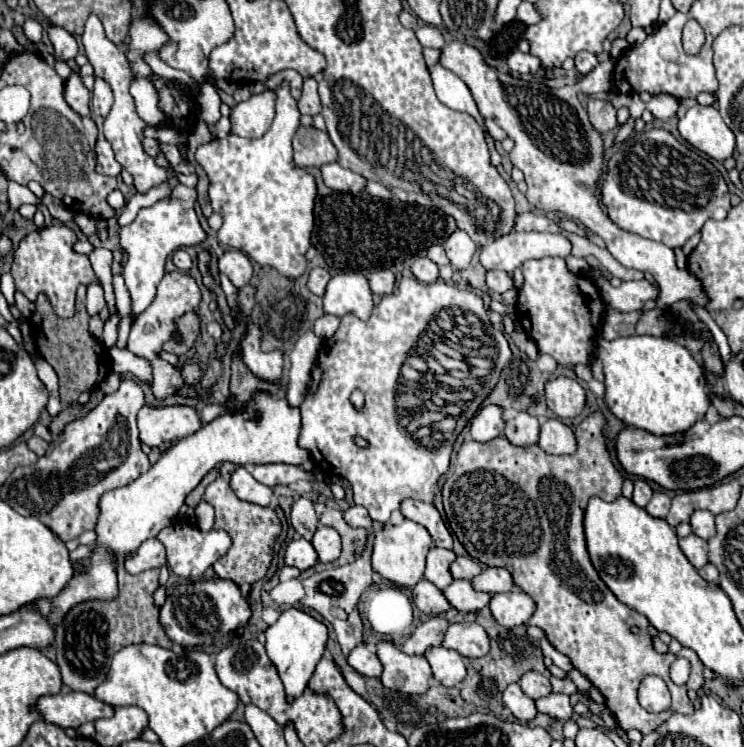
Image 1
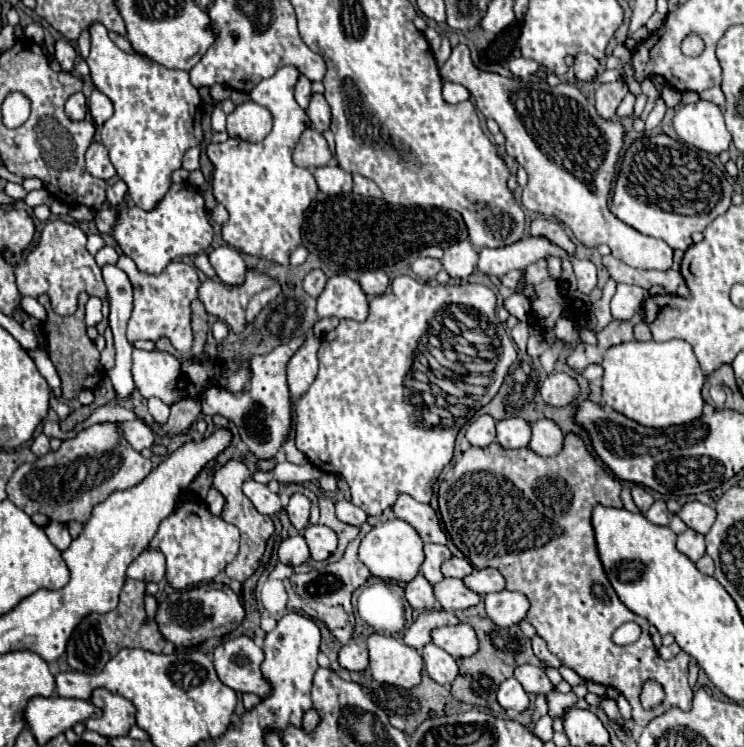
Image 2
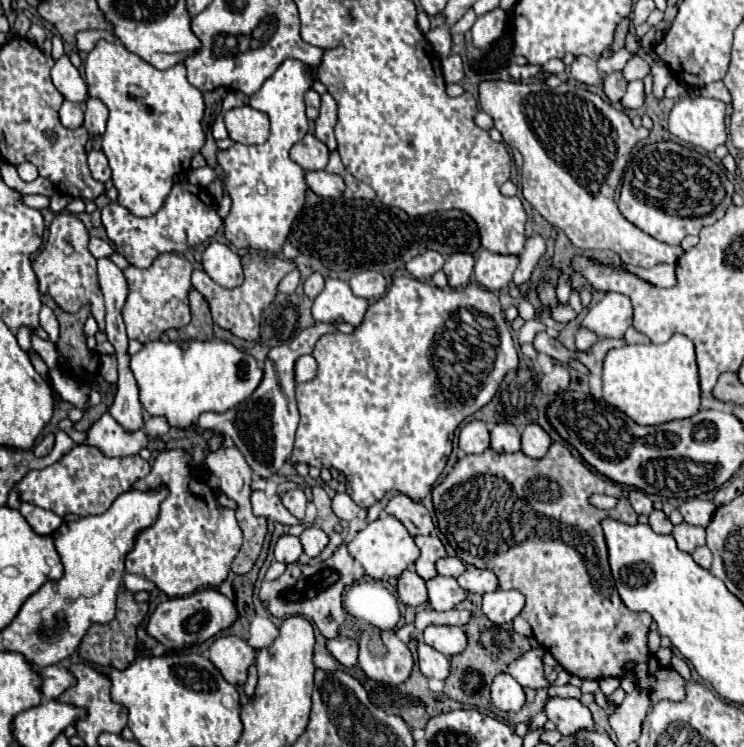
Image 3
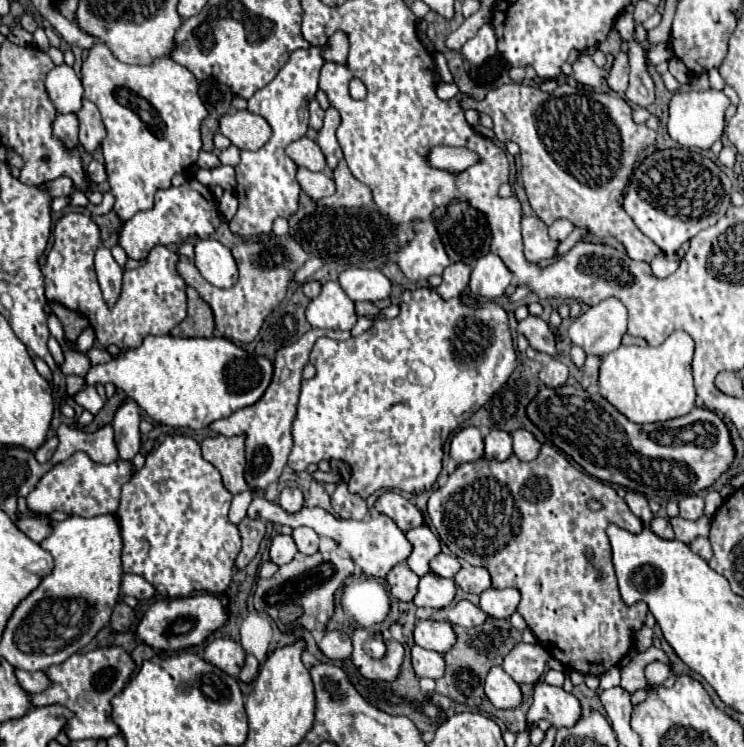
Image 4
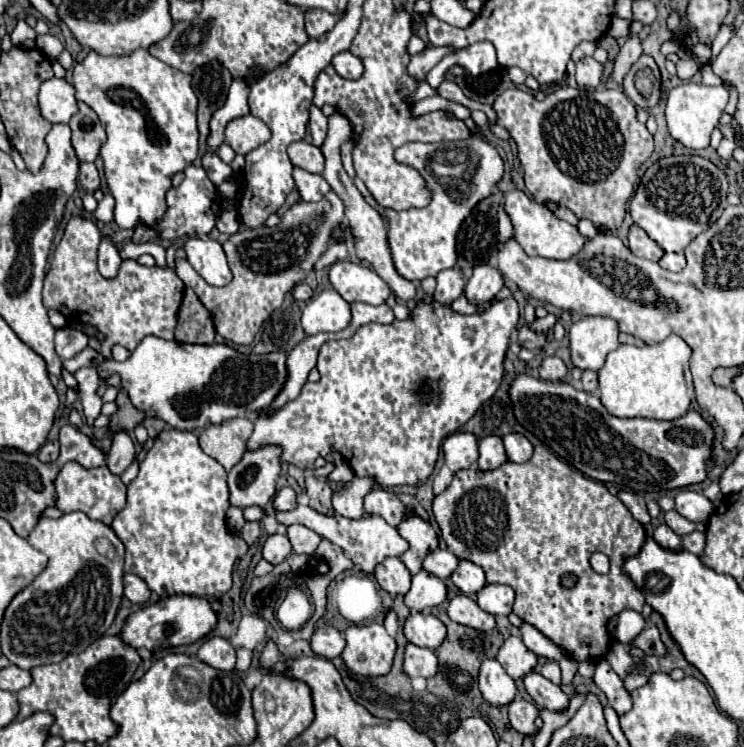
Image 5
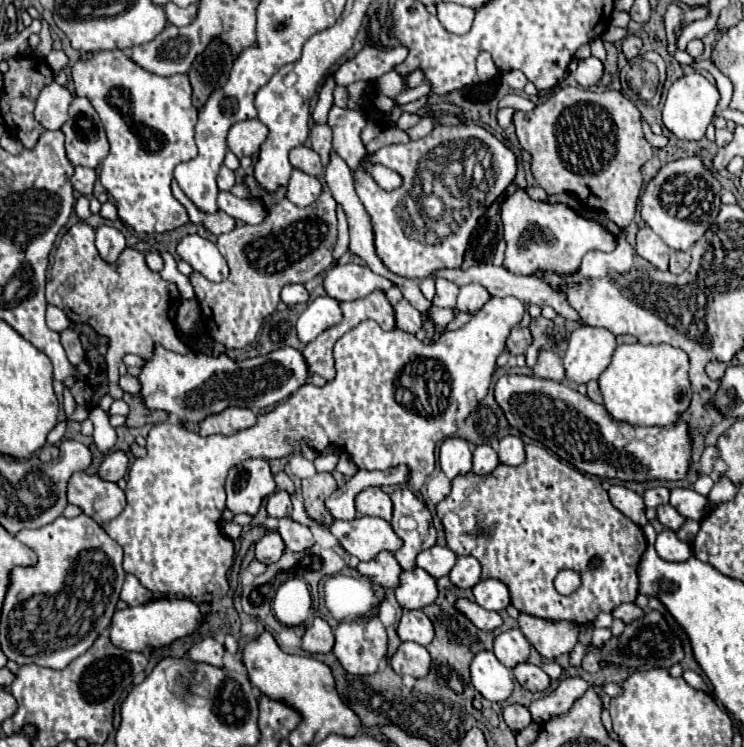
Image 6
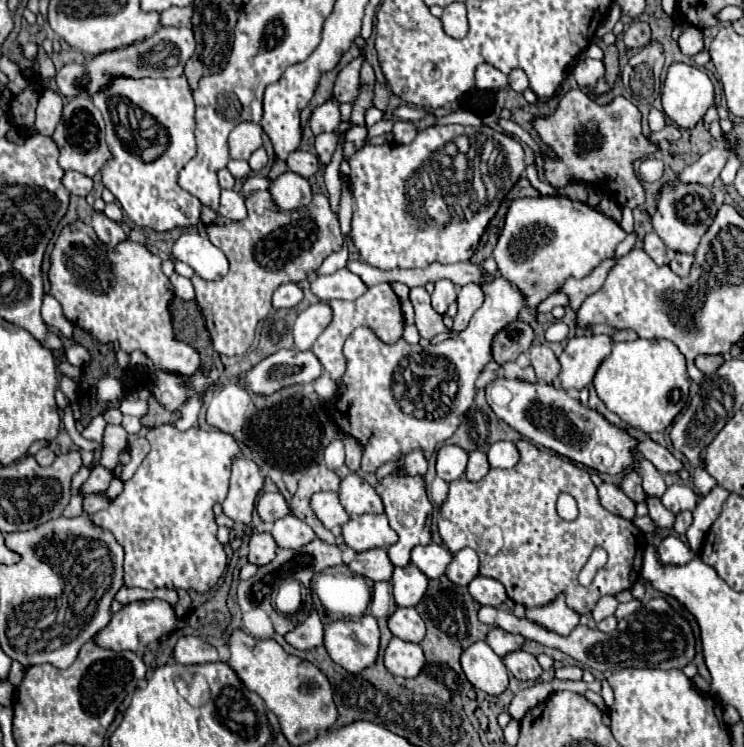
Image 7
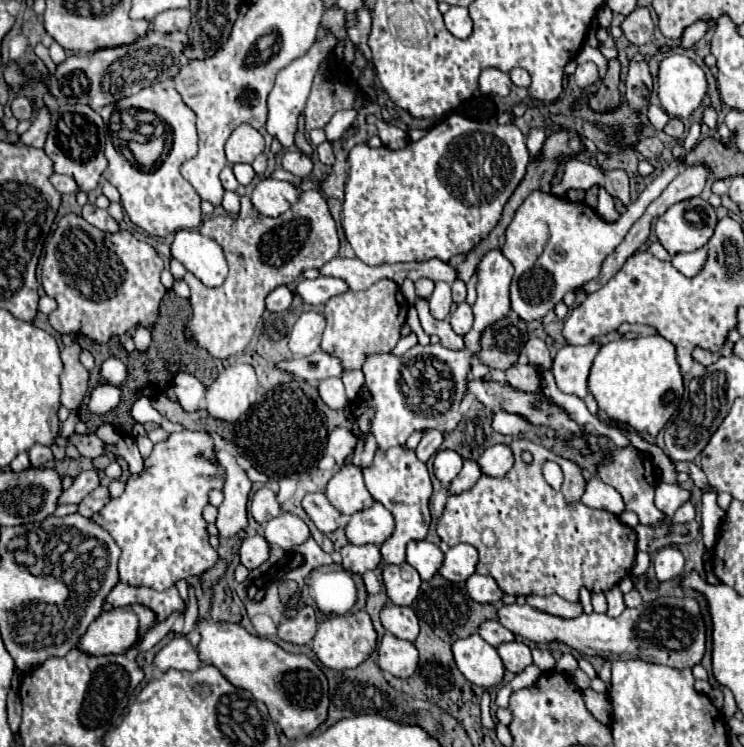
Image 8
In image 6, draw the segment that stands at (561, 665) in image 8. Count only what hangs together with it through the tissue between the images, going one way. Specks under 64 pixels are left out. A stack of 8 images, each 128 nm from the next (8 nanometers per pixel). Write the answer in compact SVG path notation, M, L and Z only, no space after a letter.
M566 678L560 682L560 686L536 700L530 704L530 714L532 714L532 720L536 724L544 722L544 718L552 718L552 716L560 716L560 714L568 714L568 710L572 708L572 702L576 702L576 698L582 698L584 692L586 692L588 684L582 680L582 678Z

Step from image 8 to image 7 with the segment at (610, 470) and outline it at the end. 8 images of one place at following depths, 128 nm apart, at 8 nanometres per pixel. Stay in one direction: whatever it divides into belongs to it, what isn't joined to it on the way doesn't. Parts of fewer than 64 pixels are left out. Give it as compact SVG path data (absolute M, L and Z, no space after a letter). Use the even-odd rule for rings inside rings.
M628 470L620 488L622 488L634 502L638 502L638 494L634 494L634 490L642 492L642 486L640 486L640 484L642 484L642 478L638 476L638 472L636 472L636 470ZM644 498L648 502L648 514L660 528L672 528L672 522L676 522L676 516L664 508L664 504L658 498Z

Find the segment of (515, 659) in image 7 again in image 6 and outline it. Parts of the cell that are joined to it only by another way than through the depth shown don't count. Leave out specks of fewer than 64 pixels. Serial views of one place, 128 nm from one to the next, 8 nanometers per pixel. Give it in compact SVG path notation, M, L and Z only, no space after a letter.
M526 662L526 664L518 664L512 672L516 680L530 692L544 692L546 688L550 688L550 678L540 666Z

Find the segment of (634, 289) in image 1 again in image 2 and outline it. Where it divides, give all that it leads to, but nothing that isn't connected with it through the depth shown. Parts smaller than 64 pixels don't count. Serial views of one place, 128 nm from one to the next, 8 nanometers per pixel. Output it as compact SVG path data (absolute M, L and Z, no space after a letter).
M618 284L618 290L610 302L612 316L616 320L630 320L646 298L648 298L648 290L632 284Z

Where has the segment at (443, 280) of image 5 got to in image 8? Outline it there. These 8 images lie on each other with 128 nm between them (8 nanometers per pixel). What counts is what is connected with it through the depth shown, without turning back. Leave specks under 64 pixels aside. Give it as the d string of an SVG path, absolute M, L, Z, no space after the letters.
M436 282L436 288L430 296L430 312L434 318L444 320L450 314L452 298L450 298L450 284L446 282Z

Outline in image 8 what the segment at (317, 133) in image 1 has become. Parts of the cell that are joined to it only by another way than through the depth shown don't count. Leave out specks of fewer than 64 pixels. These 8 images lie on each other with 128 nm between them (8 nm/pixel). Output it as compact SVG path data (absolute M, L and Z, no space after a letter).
M286 150L282 156L282 168L292 172L296 178L306 178L306 176L310 176L314 164L300 150Z

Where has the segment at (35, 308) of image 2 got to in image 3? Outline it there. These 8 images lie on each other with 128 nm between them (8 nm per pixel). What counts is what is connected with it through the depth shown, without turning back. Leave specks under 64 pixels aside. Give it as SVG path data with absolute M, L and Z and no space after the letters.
M42 306L42 310L40 310L40 326L48 332L48 338L52 342L58 340L58 320L48 306Z

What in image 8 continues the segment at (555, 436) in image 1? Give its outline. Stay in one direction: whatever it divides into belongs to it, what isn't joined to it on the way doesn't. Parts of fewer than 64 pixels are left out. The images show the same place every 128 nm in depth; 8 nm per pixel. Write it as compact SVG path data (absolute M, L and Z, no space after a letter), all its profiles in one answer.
M496 444L496 446L490 446L488 450L484 450L478 464L484 474L500 478L512 468L514 456L512 456L512 450L508 444Z

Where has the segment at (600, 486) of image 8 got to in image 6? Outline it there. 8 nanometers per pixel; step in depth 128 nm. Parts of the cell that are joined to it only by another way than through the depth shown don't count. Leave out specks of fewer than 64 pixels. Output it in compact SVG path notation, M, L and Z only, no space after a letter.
M612 486L612 488L608 490L608 494L610 494L612 504L614 504L622 514L626 514L634 524L638 524L638 526L648 524L648 520L646 520L646 516L644 516L644 500L642 500L640 494L632 492L632 490L624 488L624 486Z

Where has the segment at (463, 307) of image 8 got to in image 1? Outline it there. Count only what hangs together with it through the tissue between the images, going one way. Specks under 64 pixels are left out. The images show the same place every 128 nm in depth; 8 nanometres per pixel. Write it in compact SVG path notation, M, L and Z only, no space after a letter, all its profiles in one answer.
M510 232L504 238L496 238L486 244L480 254L480 262L486 270L514 272L528 258L560 256L568 258L572 242L564 234L548 232Z

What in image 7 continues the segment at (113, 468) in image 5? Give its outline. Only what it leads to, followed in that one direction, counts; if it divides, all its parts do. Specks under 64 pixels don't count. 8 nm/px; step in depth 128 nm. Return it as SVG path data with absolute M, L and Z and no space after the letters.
M96 466L96 468L90 472L90 478L84 482L82 492L92 494L92 492L106 490L114 478L116 478L114 470L108 470L108 468L104 468L104 466Z

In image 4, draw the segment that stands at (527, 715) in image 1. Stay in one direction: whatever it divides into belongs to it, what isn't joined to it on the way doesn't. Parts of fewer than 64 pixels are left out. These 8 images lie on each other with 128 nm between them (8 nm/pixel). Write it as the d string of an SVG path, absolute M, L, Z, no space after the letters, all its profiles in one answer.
M494 666L486 678L486 696L488 700L502 710L518 708L522 702L520 686L508 676L500 666Z

